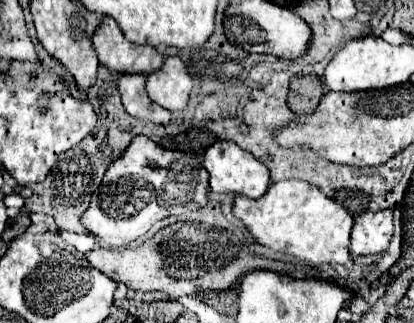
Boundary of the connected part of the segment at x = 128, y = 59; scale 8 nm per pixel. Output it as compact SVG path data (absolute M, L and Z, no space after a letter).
M104 18L94 38L98 62L116 74L150 74L164 64L162 54L152 46L138 46L124 38L122 30L112 18Z

